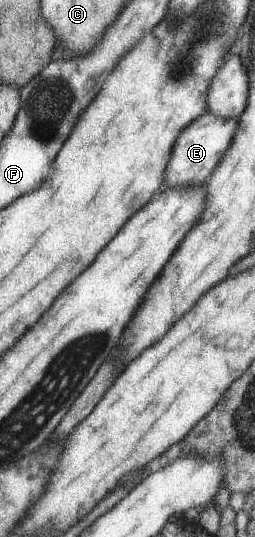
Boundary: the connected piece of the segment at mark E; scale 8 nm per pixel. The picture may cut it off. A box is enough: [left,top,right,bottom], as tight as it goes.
[160,111,237,190]

